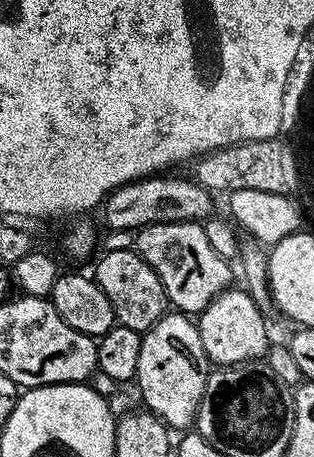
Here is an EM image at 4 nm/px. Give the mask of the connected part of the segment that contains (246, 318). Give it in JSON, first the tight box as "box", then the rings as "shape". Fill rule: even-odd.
{"box":[197,289,268,367],"shape":[[[228,289],[222,291],[210,305],[197,316],[197,326],[201,333],[201,345],[205,345],[205,353],[212,364],[224,367],[234,363],[250,363],[264,358],[267,351],[267,323],[268,320],[257,309],[253,297],[249,297],[246,289]]]}

